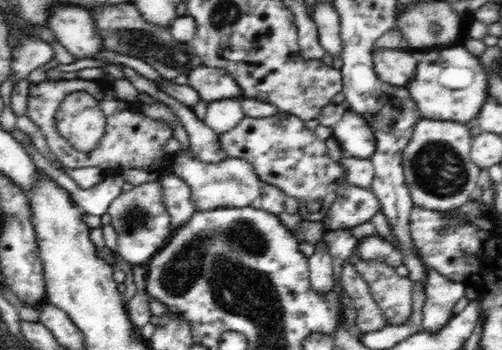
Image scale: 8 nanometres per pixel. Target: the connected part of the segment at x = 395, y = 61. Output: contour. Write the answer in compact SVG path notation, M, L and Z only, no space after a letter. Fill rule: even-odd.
M399 48L372 49L372 59L377 77L386 84L405 86L413 80L419 53L413 50Z

